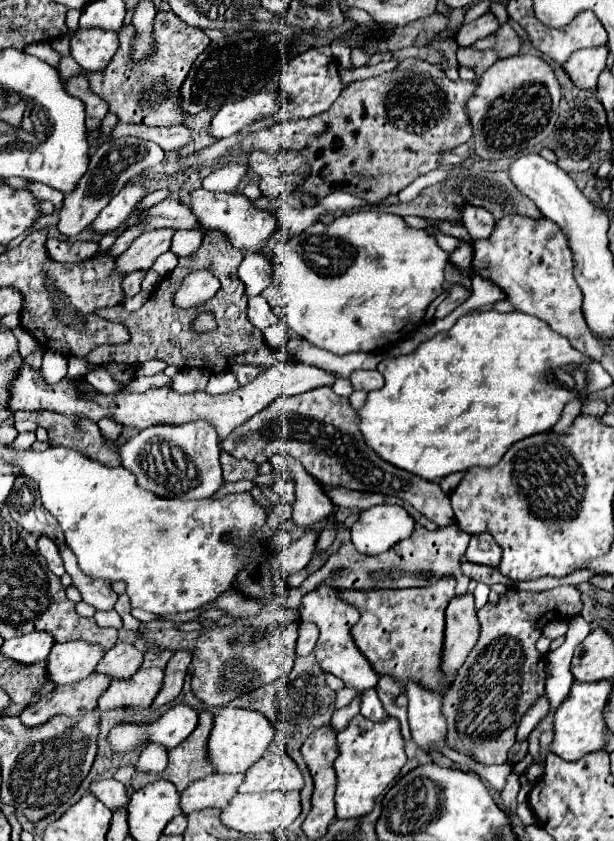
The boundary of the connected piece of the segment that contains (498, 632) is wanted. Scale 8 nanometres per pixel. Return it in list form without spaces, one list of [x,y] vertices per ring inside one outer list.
[[[575,586],[543,592],[509,588],[499,596],[497,604],[487,602],[477,612],[481,624],[479,640],[443,696],[443,712],[449,720],[449,748],[483,764],[507,762],[507,752],[515,744],[523,714],[543,696],[545,658],[537,652],[535,642],[551,620],[565,618],[563,608],[573,608],[573,616],[583,610],[581,592]]]

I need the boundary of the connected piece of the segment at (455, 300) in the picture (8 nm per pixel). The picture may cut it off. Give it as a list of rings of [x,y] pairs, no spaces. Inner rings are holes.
[[[455,284],[455,286],[449,290],[449,296],[447,296],[439,306],[437,306],[435,318],[443,318],[443,316],[447,316],[447,314],[453,312],[459,304],[463,304],[469,296],[471,296],[471,292],[469,292],[465,286]]]

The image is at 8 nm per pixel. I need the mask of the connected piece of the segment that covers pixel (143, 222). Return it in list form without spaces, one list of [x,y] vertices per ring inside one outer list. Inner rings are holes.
[[[165,198],[159,204],[151,206],[149,210],[143,212],[143,218],[129,226],[119,240],[111,246],[111,256],[119,256],[123,254],[131,242],[141,236],[147,230],[157,230],[157,228],[175,228],[175,230],[189,230],[189,228],[197,228],[197,220],[193,216],[193,212],[189,210],[189,206],[177,202],[175,198]]]

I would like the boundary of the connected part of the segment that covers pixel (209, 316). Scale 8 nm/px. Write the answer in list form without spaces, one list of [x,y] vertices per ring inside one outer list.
[[[199,312],[197,318],[193,320],[193,328],[195,328],[195,332],[211,332],[211,330],[215,330],[217,322],[215,322],[213,312]]]

